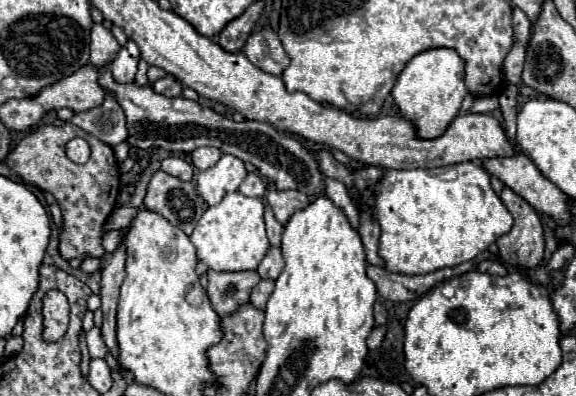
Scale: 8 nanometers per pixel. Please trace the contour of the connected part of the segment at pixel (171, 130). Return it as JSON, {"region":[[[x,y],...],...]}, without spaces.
{"region":[[[109,69],[101,73],[99,83],[107,91],[117,95],[117,101],[121,103],[127,117],[127,129],[129,129],[127,143],[137,149],[165,147],[167,151],[179,153],[179,151],[193,151],[197,147],[211,145],[221,149],[223,153],[231,153],[239,157],[241,161],[253,163],[263,177],[267,177],[277,185],[277,189],[297,189],[309,197],[319,195],[325,189],[323,173],[313,153],[305,149],[295,137],[283,135],[281,131],[273,129],[269,123],[261,123],[261,121],[235,123],[233,119],[219,115],[209,107],[201,107],[199,103],[183,97],[169,99],[155,93],[151,87],[141,87],[135,83],[119,85],[113,81]]]}

